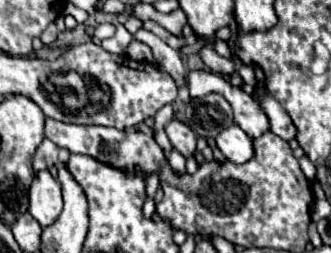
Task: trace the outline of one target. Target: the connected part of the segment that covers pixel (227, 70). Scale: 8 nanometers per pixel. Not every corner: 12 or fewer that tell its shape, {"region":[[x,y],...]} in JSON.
{"region":[[209,46],[199,52],[213,72],[229,76],[233,86],[243,86],[231,60]]}

